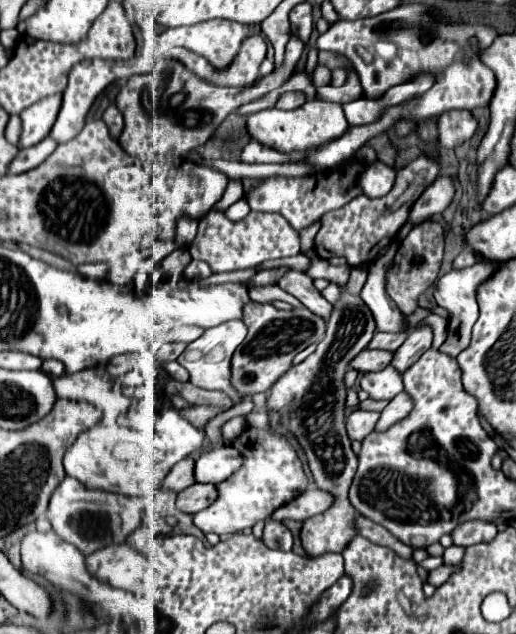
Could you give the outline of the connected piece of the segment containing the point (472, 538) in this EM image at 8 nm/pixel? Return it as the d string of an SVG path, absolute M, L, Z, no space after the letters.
M471 521L471 523L463 523L463 527L457 527L451 535L453 535L455 545L469 547L469 545L477 545L477 543L489 543L491 539L495 539L497 527L495 527L495 523Z

